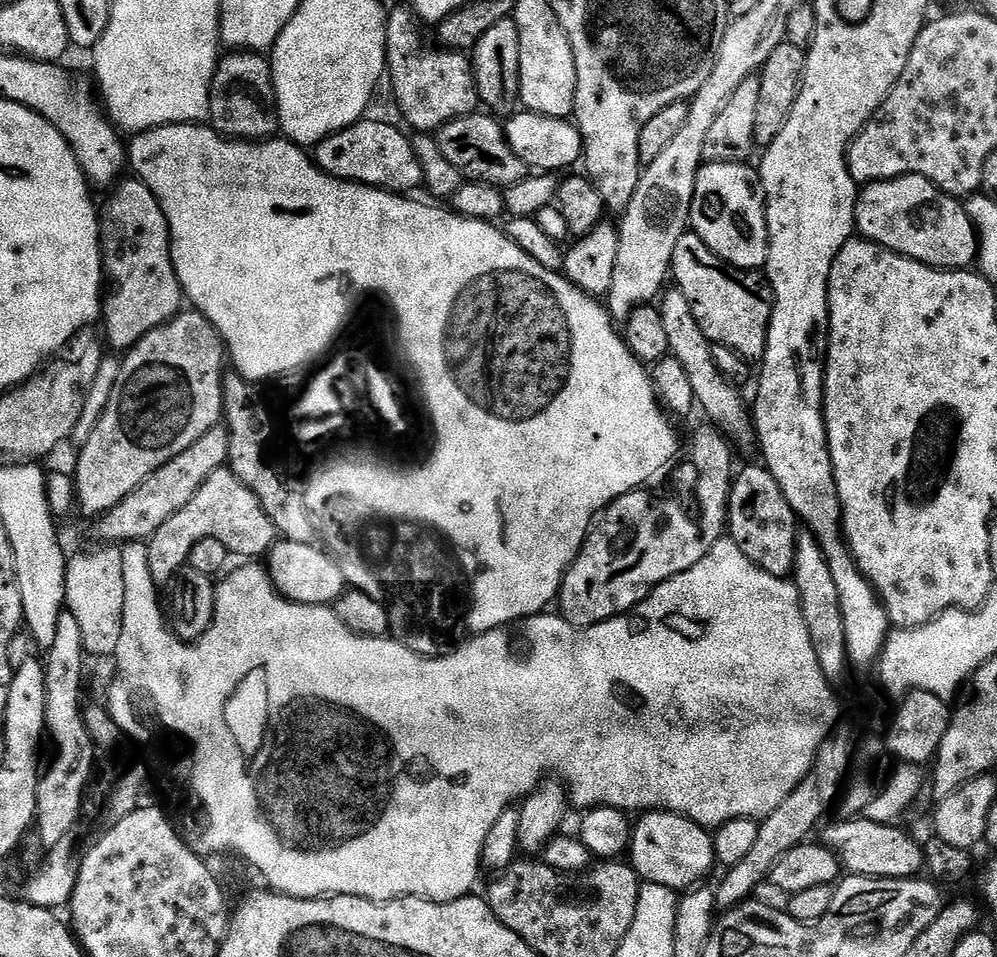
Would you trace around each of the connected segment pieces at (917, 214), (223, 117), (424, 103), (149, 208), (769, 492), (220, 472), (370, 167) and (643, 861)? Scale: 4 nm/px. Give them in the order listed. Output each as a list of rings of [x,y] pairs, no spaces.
[[[899,176],[863,185],[856,197],[856,232],[873,244],[880,244],[899,256],[908,256],[931,268],[968,270],[976,262],[976,228],[968,217],[968,209],[957,197],[948,196],[921,176]]]
[[[239,50],[221,55],[212,79],[208,120],[221,136],[234,140],[259,142],[277,135],[276,94],[272,85],[272,65],[267,55]]]
[[[407,7],[387,13],[385,58],[387,79],[392,79],[392,92],[404,120],[417,133],[435,133],[444,124],[471,116],[480,104],[472,61],[465,53],[424,48],[420,41],[418,21]]]
[[[121,179],[99,213],[100,251],[104,257],[103,335],[119,350],[133,348],[150,330],[173,320],[181,311],[182,289],[172,261],[168,219],[142,181]]]
[[[744,468],[735,473],[732,491],[728,494],[726,532],[738,546],[738,550],[742,550],[742,554],[746,554],[746,558],[750,558],[754,566],[758,566],[766,574],[791,577],[796,553],[798,517],[790,502],[786,502],[782,486],[774,482],[774,474],[770,474],[767,468]]]
[[[227,466],[214,470],[214,474],[202,482],[198,494],[194,494],[194,498],[174,514],[174,518],[158,526],[155,534],[147,540],[148,565],[153,582],[158,586],[167,585],[187,565],[190,550],[202,542],[202,538],[218,538],[233,557],[263,557],[278,539],[274,522],[270,522],[270,518],[266,518],[266,510],[262,510],[262,502],[258,502],[242,482],[238,482]]]
[[[363,118],[348,128],[325,137],[315,145],[314,159],[327,176],[348,180],[352,184],[365,184],[383,192],[412,194],[424,184],[418,154],[408,136],[404,137],[392,124]]]
[[[645,812],[639,819],[630,828],[630,863],[641,881],[673,890],[691,890],[714,868],[712,836],[693,820],[676,812]]]

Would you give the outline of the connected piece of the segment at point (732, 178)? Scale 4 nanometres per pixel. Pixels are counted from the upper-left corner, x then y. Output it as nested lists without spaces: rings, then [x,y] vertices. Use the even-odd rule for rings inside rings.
[[[705,163],[696,176],[692,199],[691,231],[696,233],[718,258],[735,268],[760,270],[768,263],[768,223],[758,172],[751,163]]]

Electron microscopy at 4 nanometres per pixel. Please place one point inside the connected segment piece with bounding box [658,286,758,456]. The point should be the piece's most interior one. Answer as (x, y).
(719, 398)

